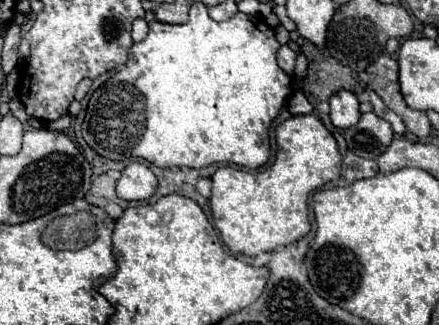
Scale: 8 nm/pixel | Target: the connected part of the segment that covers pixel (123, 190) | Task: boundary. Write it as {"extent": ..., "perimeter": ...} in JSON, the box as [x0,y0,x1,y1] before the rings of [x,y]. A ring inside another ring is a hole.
{"extent":[116,161,156,201],"perimeter":[[[132,161],[124,167],[122,177],[116,183],[116,195],[126,201],[142,201],[154,195],[156,185],[154,173],[144,163]]]}

